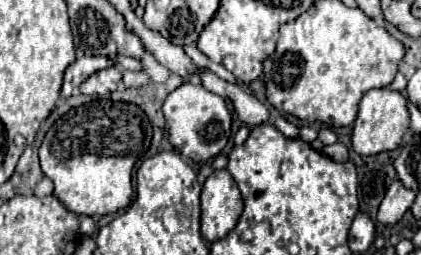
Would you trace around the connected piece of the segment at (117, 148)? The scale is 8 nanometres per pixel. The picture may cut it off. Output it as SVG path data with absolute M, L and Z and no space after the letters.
M93 101L71 109L47 131L41 147L41 171L55 185L55 197L77 215L107 215L131 203L131 173L141 153L151 143L151 123L131 103Z

